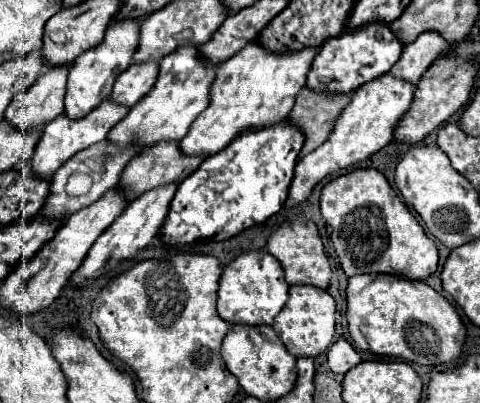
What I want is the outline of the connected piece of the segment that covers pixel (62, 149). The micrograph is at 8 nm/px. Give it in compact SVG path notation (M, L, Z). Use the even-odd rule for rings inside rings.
M105 99L99 107L95 107L91 113L87 113L85 117L81 119L71 119L67 117L65 113L59 115L57 119L53 119L51 123L47 123L47 129L45 133L41 135L39 143L37 143L37 151L33 153L31 157L31 167L33 167L33 173L39 175L39 177L45 177L49 179L67 159L71 159L77 151L85 149L85 147L91 147L103 139L107 139L107 133L121 121L125 119L125 115L129 113L129 107L127 105L121 105L117 101L111 101L111 99Z

